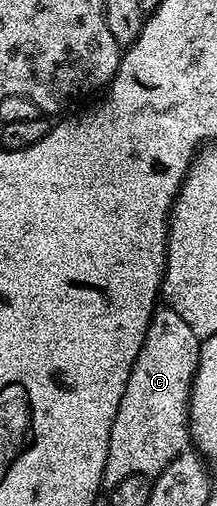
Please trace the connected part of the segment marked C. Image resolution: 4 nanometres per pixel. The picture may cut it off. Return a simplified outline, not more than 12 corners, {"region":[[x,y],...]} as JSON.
{"region":[[151,316],[105,456],[103,486],[188,449],[200,339]]}

